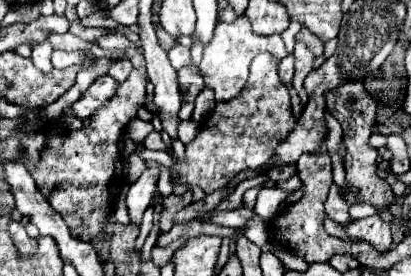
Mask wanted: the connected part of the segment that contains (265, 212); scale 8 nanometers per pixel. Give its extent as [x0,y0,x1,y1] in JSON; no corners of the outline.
[254,187,291,221]

